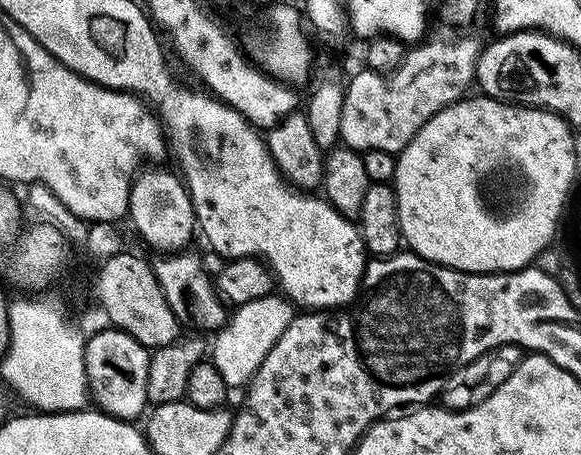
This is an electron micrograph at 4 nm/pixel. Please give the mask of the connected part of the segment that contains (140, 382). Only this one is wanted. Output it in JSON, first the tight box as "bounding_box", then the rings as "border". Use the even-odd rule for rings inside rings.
{"bounding_box":[85,326,150,421],"border":[[[105,326],[93,337],[90,335],[85,342],[85,369],[92,403],[117,420],[140,421],[150,407],[147,398],[150,355],[150,349],[131,338],[131,334],[112,326]]]}

